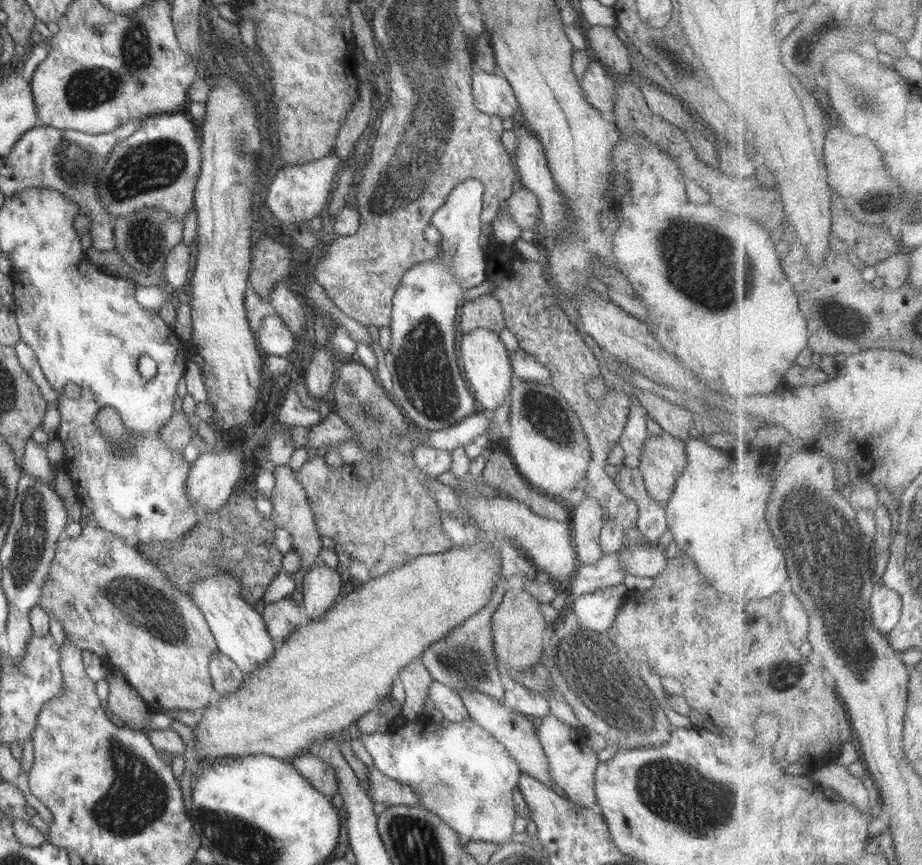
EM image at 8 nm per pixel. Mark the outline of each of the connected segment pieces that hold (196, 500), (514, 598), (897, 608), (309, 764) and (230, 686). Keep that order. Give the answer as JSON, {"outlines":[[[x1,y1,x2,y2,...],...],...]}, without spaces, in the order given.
{"outlines":[[[224,448,221,452,207,452,198,456,193,463,190,476,186,480,185,491,188,501,194,505,196,513,206,515,220,511,232,497,234,485,242,477,243,457,238,448]],[[508,590,491,616,491,635,495,656,511,671,521,673,539,663,543,654,542,635,549,625,540,611,540,602,529,592]],[[889,587,877,589,873,594,872,610,876,626,889,635,903,619,902,595]],[[303,752,290,760,292,766,320,794,333,797,337,793,337,778,334,769,315,754]],[[219,650,211,654,209,675,213,682,215,697,234,692,247,680,247,674,240,670,229,656,222,654]]]}

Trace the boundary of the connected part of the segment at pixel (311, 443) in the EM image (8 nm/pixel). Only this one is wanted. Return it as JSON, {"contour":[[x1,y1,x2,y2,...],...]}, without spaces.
{"contour":[[335,412,330,414,318,425,308,427,308,443,305,450,318,449,320,447,336,447,340,443,354,441,354,431,351,424]]}

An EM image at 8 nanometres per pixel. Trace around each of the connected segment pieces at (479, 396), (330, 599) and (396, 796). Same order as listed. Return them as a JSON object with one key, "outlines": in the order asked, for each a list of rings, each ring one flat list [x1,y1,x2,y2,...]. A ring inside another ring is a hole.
{"outlines":[[[475,328,459,335,458,357,464,379,472,389,473,397,480,411,491,414,506,400,512,389,513,372,509,352,500,340,499,333,489,328]],[[323,562,314,565,304,576,302,602,309,622,320,620,340,598,342,578,336,569]],[[374,766,369,767,367,775,370,796,374,803,384,802,389,807,396,805,421,806,421,802,411,786,392,780]]]}

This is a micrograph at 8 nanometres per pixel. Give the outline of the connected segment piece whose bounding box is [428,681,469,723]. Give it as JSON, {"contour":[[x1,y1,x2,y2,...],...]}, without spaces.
{"contour":[[433,681,429,688,428,700,432,700,437,709,442,710,444,720,460,723,469,718,468,711,458,693,439,682]]}

